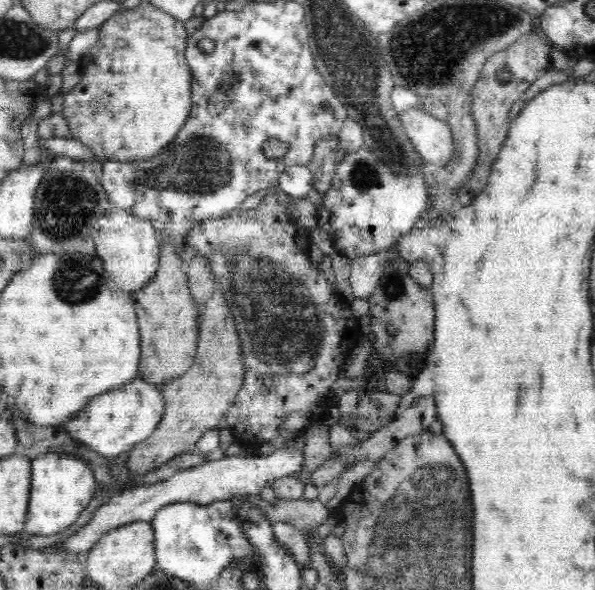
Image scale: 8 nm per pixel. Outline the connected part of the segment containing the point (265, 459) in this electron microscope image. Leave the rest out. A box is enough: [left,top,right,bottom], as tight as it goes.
[53,448,305,557]

